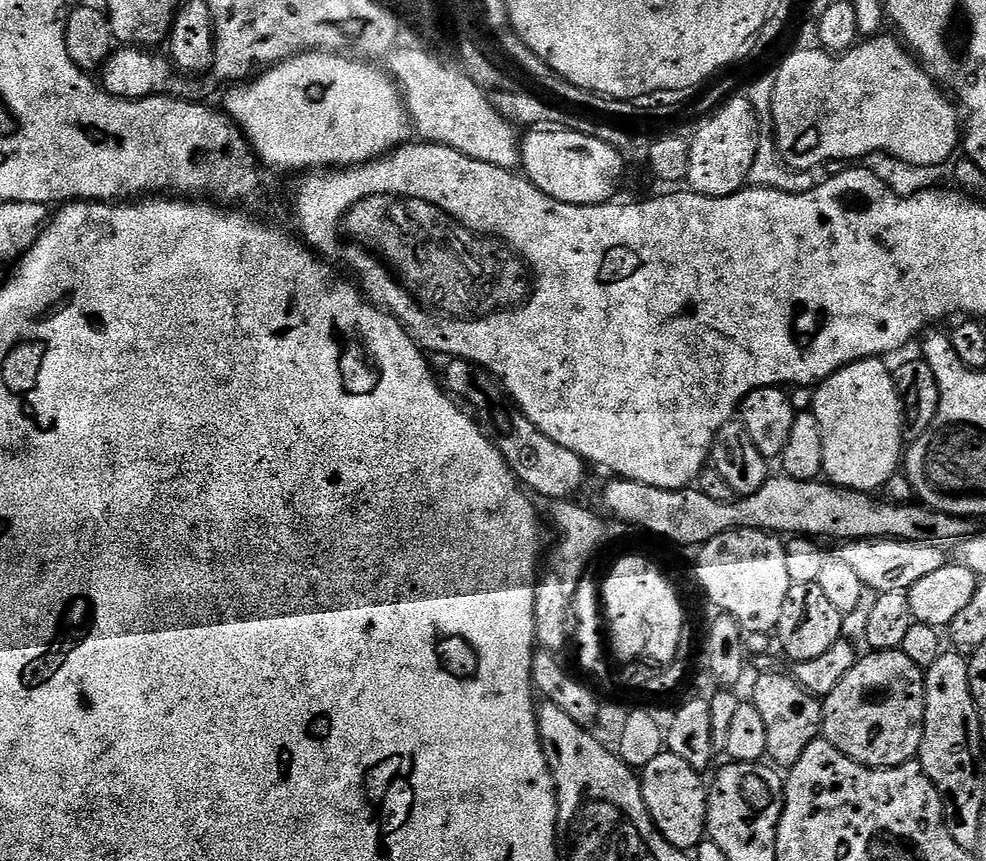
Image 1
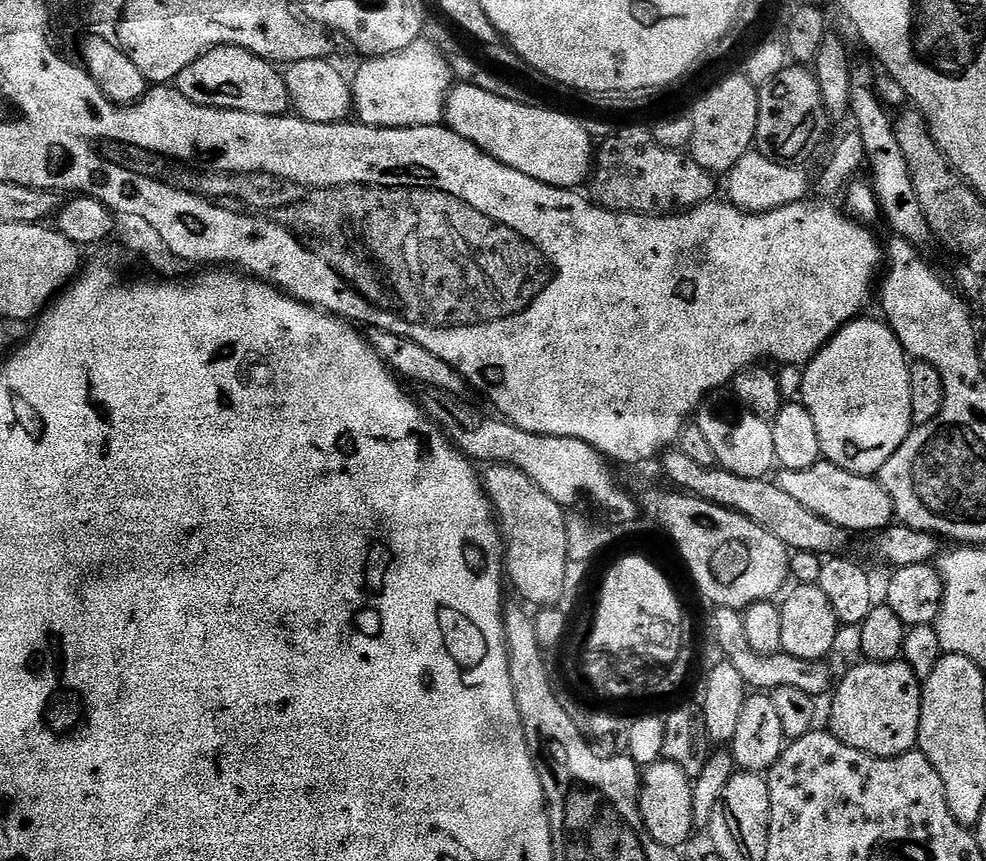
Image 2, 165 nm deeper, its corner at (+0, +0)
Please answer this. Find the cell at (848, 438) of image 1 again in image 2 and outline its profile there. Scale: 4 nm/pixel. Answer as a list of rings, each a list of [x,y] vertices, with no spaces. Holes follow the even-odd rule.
[[[857,318],[838,329],[803,369],[800,396],[814,418],[823,459],[860,476],[879,473],[881,466],[902,446],[914,425],[910,414],[910,357],[883,319]]]

